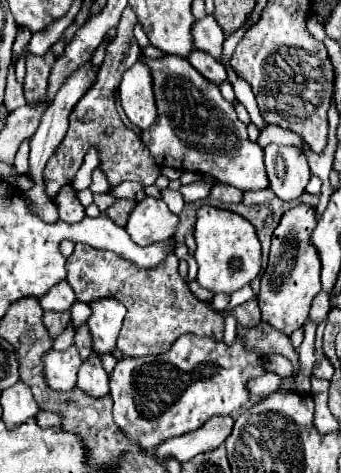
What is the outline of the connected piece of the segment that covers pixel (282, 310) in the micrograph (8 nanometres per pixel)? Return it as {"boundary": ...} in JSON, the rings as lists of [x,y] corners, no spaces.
{"boundary":[[[297,204],[295,208],[287,210],[273,232],[269,266],[261,276],[261,290],[257,296],[261,322],[271,324],[287,336],[309,320],[311,302],[321,292],[321,260],[317,248],[311,244],[311,232],[315,226],[317,216],[313,206]]]}

